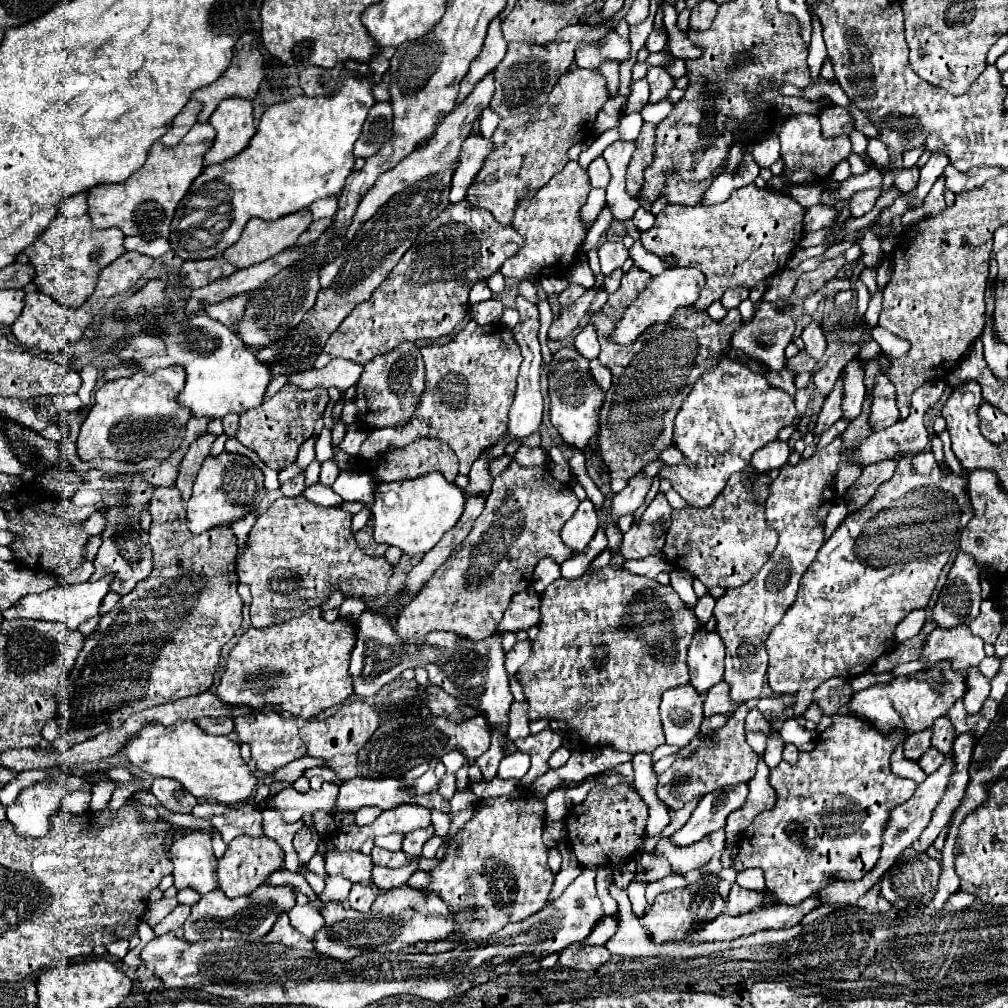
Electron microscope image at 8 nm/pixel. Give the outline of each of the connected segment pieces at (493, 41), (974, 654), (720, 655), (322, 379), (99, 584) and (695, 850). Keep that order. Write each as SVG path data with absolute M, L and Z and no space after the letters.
M496 17L488 25L484 47L482 47L480 55L476 57L476 61L472 61L468 77L464 77L464 81L460 83L460 93L458 93L456 101L462 101L464 97L468 97L468 93L472 93L476 83L498 67L498 63L504 59L504 55L506 55L506 41L500 31L500 19Z
M959 625L952 629L935 628L926 638L922 655L932 665L942 659L950 659L952 667L960 671L976 667L986 657L984 641L972 635L967 625Z
M698 631L688 647L690 683L698 693L706 693L722 681L724 673L724 643L716 633Z
M332 359L322 369L310 369L304 373L290 375L288 383L296 385L300 389L338 387L340 391L346 391L358 383L360 375L362 375L362 365L356 365L354 361L348 361L348 359Z
M112 575L102 577L100 581L84 581L84 583L74 583L74 585L56 585L44 593L30 593L28 597L20 599L16 605L4 611L6 619L42 619L42 621L60 621L68 625L68 629L78 629L78 625L94 615L100 613L102 601L106 593L110 591L110 581Z
M718 829L716 833L704 837L704 841L698 841L696 845L686 845L684 849L676 849L676 845L672 845L672 839L664 837L652 853L656 853L656 857L668 859L674 873L686 875L692 869L704 867L712 859L712 855L724 851L724 845L724 829Z

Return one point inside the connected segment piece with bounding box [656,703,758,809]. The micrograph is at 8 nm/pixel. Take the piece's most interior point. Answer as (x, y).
(724, 758)

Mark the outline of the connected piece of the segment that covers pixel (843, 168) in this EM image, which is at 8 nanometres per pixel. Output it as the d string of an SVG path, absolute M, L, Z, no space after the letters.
M840 161L840 163L832 171L828 180L844 181L844 179L848 179L850 175L851 171L850 165L848 165L848 161Z

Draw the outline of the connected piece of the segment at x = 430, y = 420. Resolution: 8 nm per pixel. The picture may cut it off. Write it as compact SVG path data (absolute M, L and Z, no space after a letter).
M470 319L448 343L422 347L422 357L426 365L426 391L416 413L402 429L370 431L358 455L362 459L374 459L374 455L392 445L412 443L418 437L434 437L454 449L460 459L460 473L468 475L476 457L496 445L508 431L508 413L522 361L520 347L512 331L502 323L478 325Z

